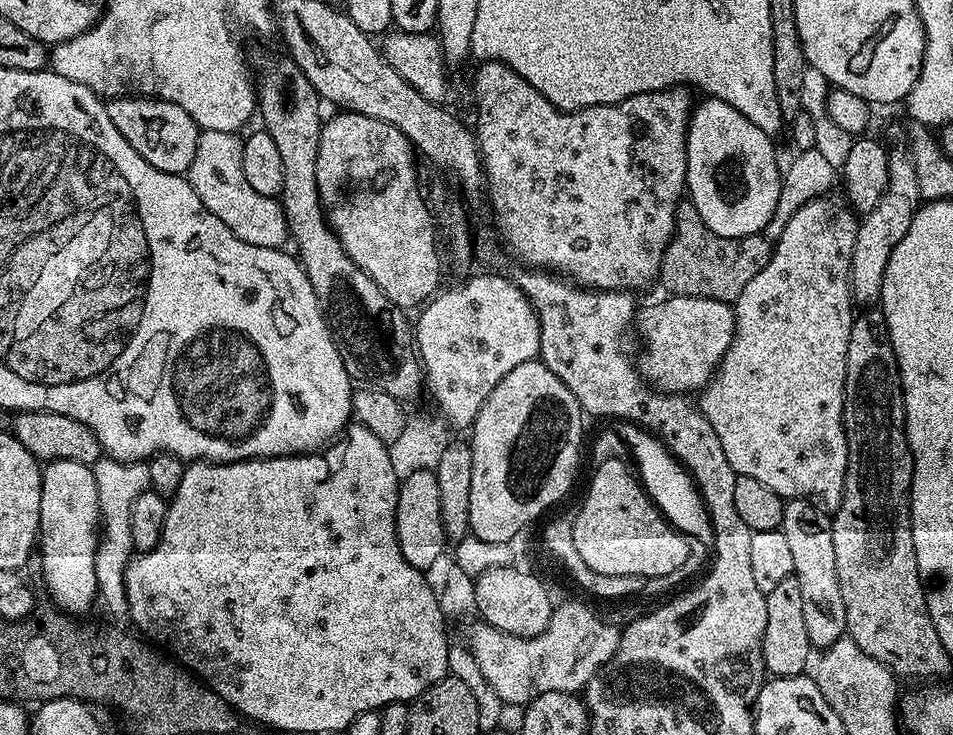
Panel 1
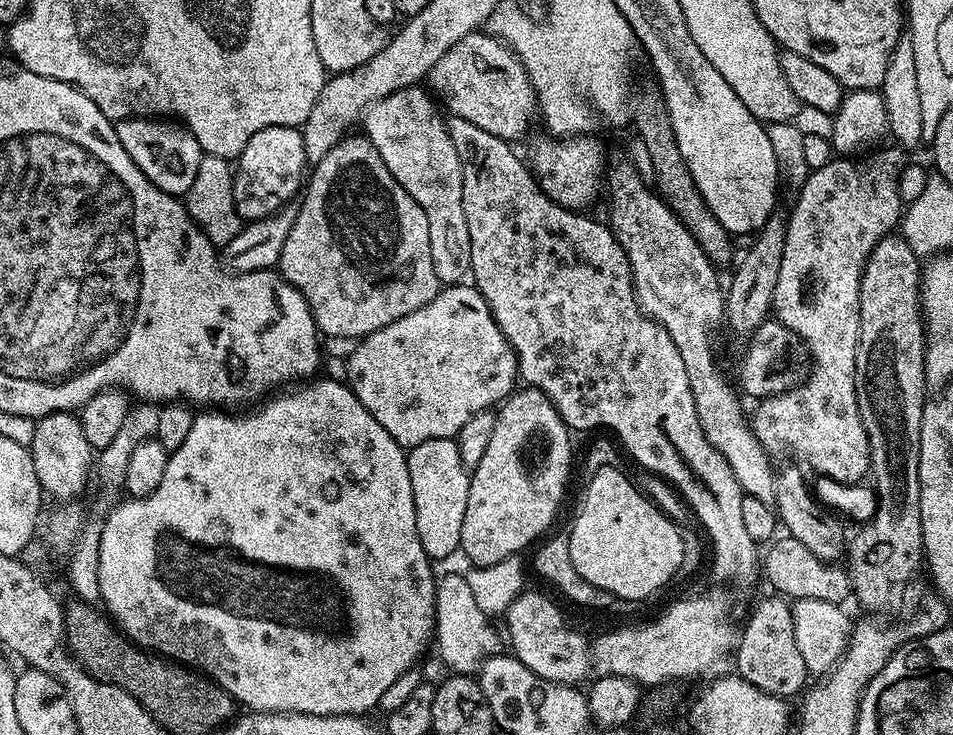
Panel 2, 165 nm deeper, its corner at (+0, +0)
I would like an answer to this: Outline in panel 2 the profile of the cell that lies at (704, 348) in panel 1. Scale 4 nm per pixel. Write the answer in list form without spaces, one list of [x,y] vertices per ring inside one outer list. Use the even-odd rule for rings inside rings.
[[[768,318],[750,336],[748,349],[740,360],[740,384],[748,396],[777,396],[804,383],[810,375],[808,347],[786,325]]]

